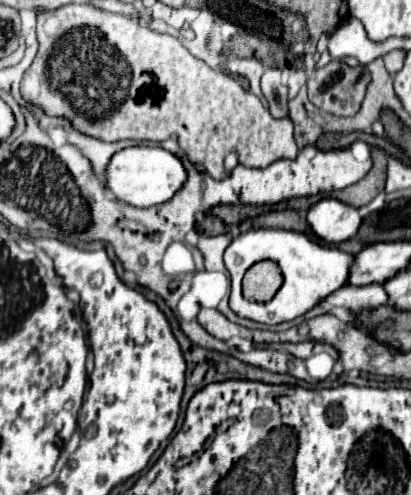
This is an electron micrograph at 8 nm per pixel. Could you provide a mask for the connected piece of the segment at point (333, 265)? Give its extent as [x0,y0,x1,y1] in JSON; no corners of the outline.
[224,229,352,325]

